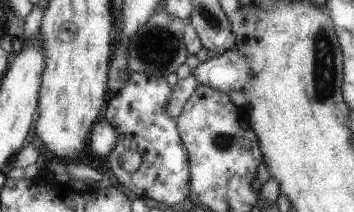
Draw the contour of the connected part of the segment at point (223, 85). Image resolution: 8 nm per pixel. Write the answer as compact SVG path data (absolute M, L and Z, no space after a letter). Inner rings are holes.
M232 49L199 62L190 73L197 84L224 93L243 91L243 85L251 78L246 59Z

